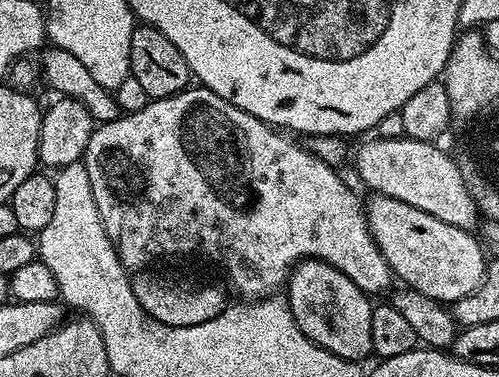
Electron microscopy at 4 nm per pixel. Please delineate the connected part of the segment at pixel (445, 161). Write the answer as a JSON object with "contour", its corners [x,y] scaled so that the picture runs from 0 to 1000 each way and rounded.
{"contour":[[[808,361],[798,369],[743,369],[713,406],[713,459],[747,515],[764,512],[782,528],[822,538],[886,592],[902,592],[920,607],[952,610],[958,562],[950,528],[934,507],[916,438],[916,419],[888,406],[880,382],[832,374]]]}

